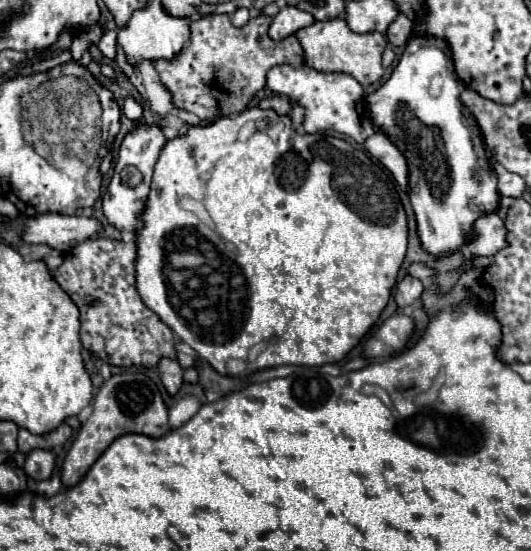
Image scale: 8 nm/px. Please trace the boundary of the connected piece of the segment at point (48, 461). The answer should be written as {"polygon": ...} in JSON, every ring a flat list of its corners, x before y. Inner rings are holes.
{"polygon":[[34,449,28,453,26,463,24,463,24,473,36,481,44,481,52,475,54,469,54,455,52,451,44,449]]}

